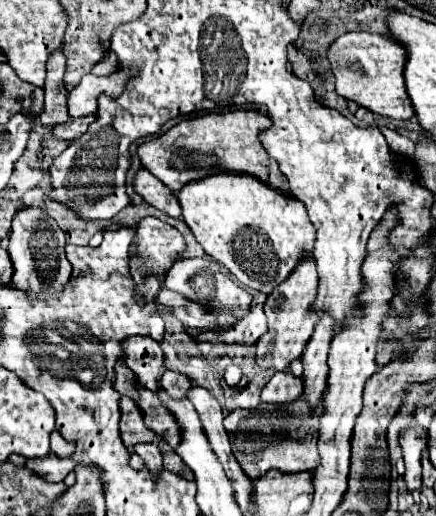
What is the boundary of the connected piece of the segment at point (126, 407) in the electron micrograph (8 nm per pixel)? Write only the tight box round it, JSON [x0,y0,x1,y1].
[120,397,158,449]

